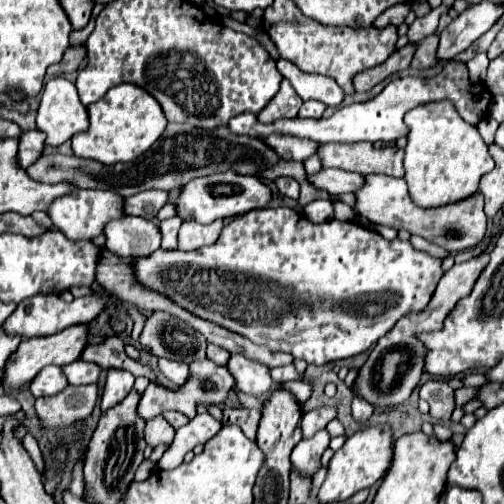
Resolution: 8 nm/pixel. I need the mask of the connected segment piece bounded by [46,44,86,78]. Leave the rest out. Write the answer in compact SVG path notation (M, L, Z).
M76 44L76 46L70 46L66 52L64 52L64 58L62 58L62 62L58 62L58 64L52 64L50 68L48 68L48 78L52 78L52 76L60 76L60 74L68 74L68 72L76 72L78 68L80 68L80 64L82 64L82 60L86 58L86 48L84 48L84 44Z

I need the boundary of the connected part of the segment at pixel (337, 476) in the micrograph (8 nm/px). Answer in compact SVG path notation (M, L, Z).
M376 424L368 426L364 430L358 430L354 436L346 438L344 446L332 456L330 466L328 466L328 476L318 492L322 502L336 502L336 500L346 500L354 492L370 488L378 480L386 476L386 472L392 466L392 428L390 424Z

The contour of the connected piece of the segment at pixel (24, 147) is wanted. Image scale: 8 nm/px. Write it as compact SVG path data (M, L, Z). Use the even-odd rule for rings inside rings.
M38 130L22 132L18 136L18 154L16 154L18 166L26 170L42 156L42 150L44 150L44 134L40 134Z

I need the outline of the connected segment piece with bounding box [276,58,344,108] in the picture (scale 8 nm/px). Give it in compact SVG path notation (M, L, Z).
M282 58L276 62L276 66L278 66L280 74L290 80L290 84L298 90L298 94L304 100L316 98L316 100L320 100L332 108L342 104L344 90L336 84L336 80L332 80L328 76L320 76L320 74L304 74L292 62L282 60Z

